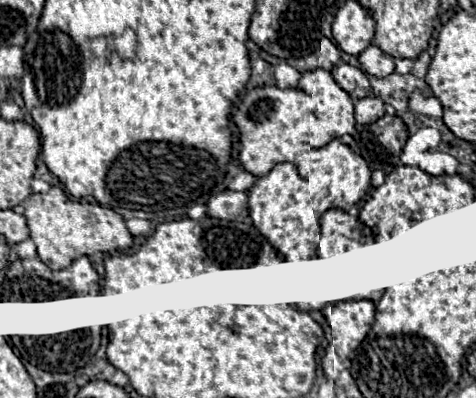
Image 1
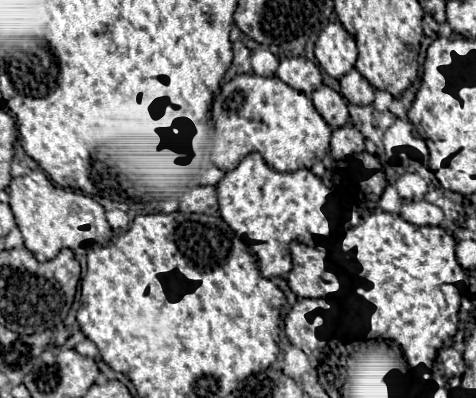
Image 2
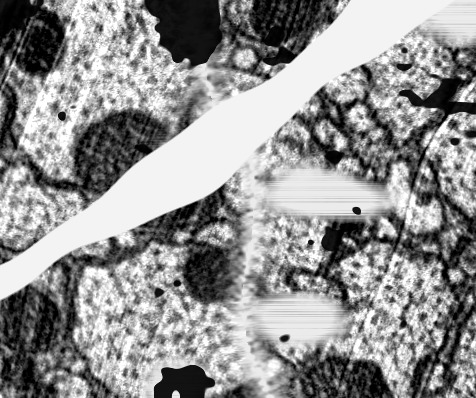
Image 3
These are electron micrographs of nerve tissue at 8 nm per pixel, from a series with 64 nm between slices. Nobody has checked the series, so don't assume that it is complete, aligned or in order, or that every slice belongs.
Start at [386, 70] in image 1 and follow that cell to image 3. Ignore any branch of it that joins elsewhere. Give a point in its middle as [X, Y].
[357, 116]

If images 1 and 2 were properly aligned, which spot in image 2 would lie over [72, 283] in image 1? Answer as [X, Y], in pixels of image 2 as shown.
[57, 275]

